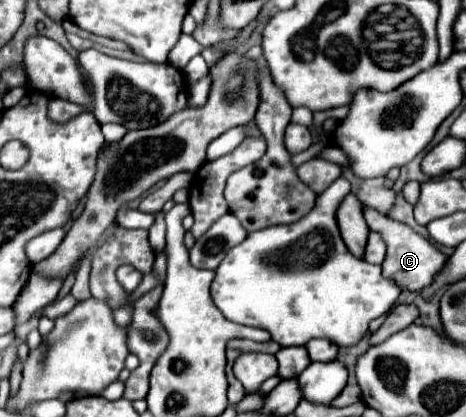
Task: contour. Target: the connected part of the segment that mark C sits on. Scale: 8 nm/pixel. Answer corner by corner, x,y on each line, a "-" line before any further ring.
365,208
365,220
373,232
379,232
383,242
387,244
387,256
383,260
383,276
393,280
401,290
423,290
433,282
433,276
443,268
447,256
441,254
433,244
429,244
423,236
413,232
407,224
397,222
385,214
379,214
373,208

